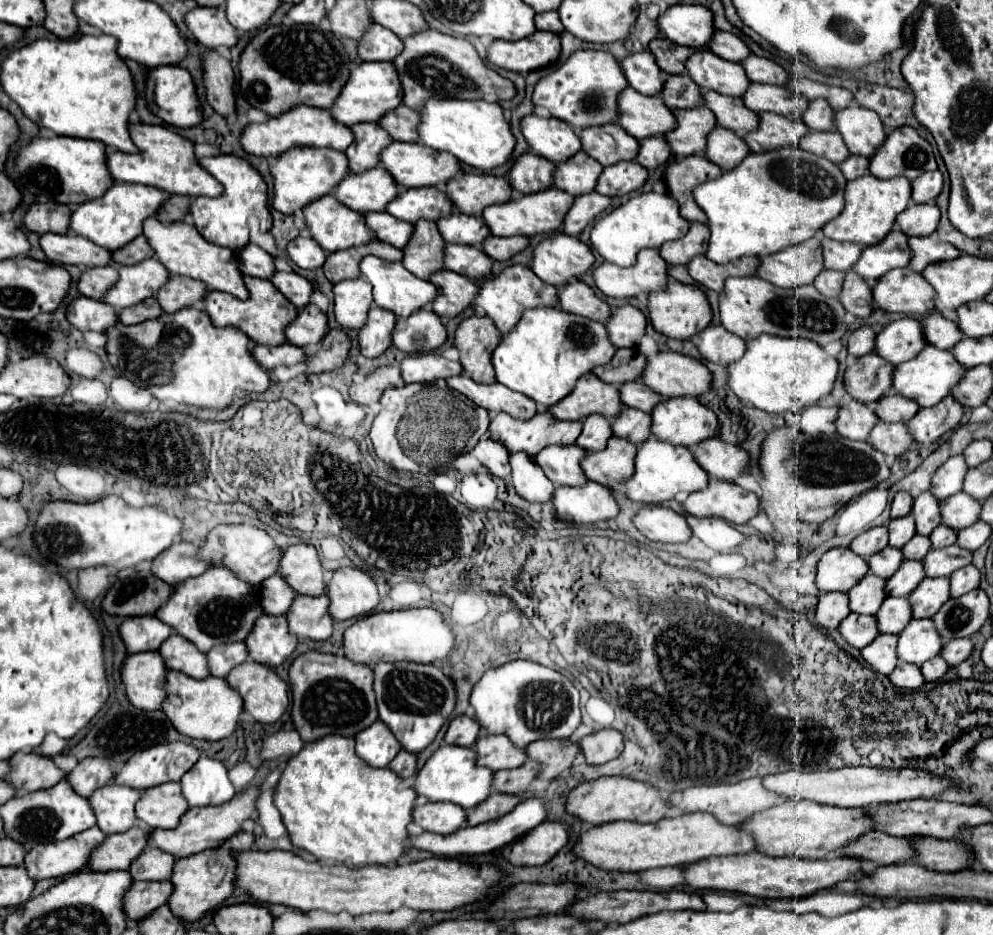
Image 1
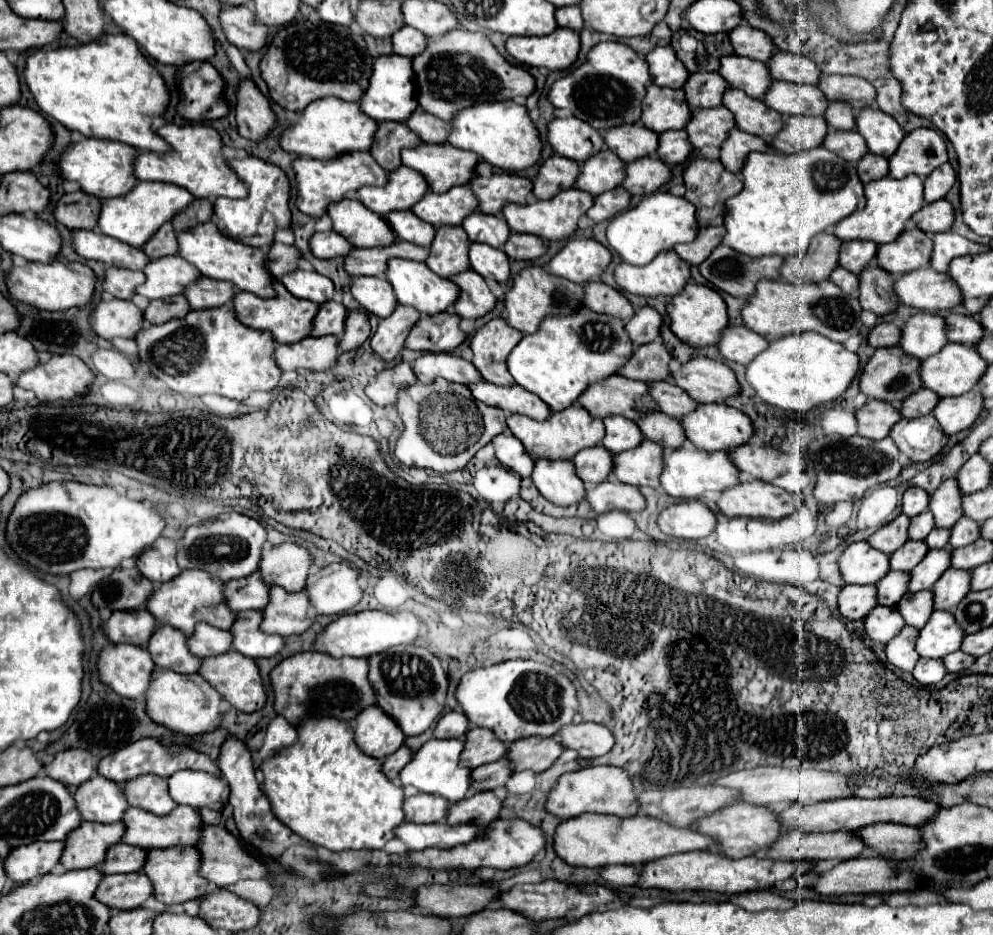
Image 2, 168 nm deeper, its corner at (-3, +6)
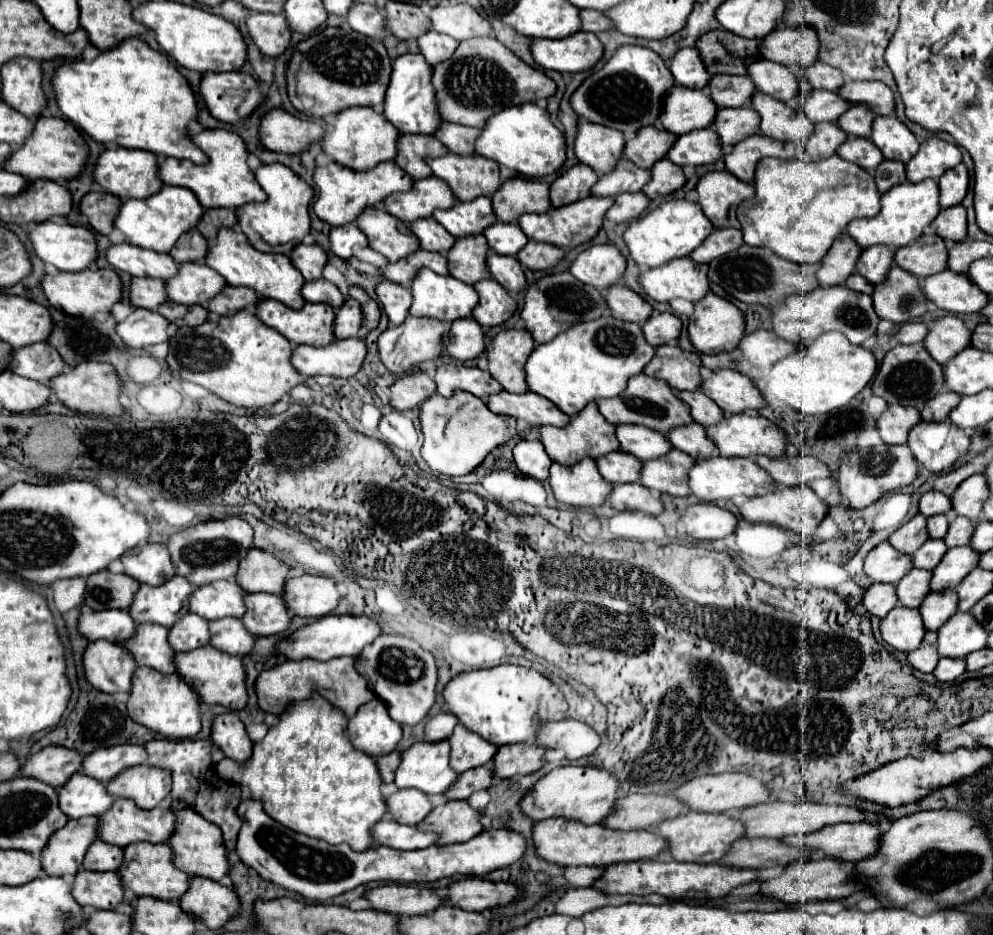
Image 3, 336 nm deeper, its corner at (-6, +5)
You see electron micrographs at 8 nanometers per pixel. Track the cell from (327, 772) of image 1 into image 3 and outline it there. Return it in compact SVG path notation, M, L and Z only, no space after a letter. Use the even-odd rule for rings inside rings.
M316 695L316 699L298 703L292 707L292 711L288 711L288 715L280 715L278 725L270 727L268 735L254 745L254 753L248 763L222 759L218 767L224 779L248 787L250 795L264 803L264 809L272 819L296 833L328 841L330 845L348 843L356 851L366 851L376 845L372 827L388 811L384 795L380 793L382 779L376 759L352 747L348 737L348 717L344 711L332 707L326 699L320 699L320 695Z

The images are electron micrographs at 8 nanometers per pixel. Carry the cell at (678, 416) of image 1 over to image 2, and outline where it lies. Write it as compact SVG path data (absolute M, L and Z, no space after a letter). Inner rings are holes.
M699 404L695 412L681 418L687 438L701 450L717 452L717 450L731 450L737 446L747 444L755 436L755 426L747 414L727 404Z

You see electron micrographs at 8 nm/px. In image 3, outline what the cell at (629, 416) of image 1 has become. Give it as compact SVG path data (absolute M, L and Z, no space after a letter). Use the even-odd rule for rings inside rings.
M690 423L690 425L682 425L682 427L674 427L668 433L664 433L664 437L680 451L688 453L692 459L700 461L704 457L710 457L714 447L712 443L708 443L706 439L706 429L698 423Z

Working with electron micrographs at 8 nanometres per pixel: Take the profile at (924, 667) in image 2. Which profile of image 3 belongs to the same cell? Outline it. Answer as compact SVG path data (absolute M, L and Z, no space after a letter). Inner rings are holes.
M942 657L936 665L936 669L932 671L932 675L938 681L954 681L958 679L962 673L966 671L964 667L964 659L950 659L950 657Z

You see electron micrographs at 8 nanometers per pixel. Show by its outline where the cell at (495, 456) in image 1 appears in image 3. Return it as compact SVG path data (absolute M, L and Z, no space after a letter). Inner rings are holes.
M520 439L514 447L514 463L518 471L528 477L544 481L548 477L548 467L552 461L548 459L544 447L536 439Z

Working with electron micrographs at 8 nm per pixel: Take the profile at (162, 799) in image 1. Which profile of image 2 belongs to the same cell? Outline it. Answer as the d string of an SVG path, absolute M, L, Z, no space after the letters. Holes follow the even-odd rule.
M157 776L133 778L133 782L121 784L121 790L125 790L125 796L129 798L129 806L143 808L157 816L165 816L177 806L169 796L165 778L157 778Z

